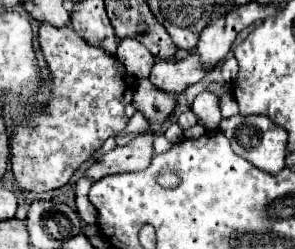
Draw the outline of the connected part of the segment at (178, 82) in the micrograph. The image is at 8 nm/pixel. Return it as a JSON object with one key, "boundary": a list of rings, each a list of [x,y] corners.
{"boundary":[[[190,54],[184,60],[156,60],[152,72],[150,72],[150,82],[172,96],[178,96],[184,92],[190,84],[198,82],[206,72],[200,70],[200,64],[196,62],[196,54]]]}

